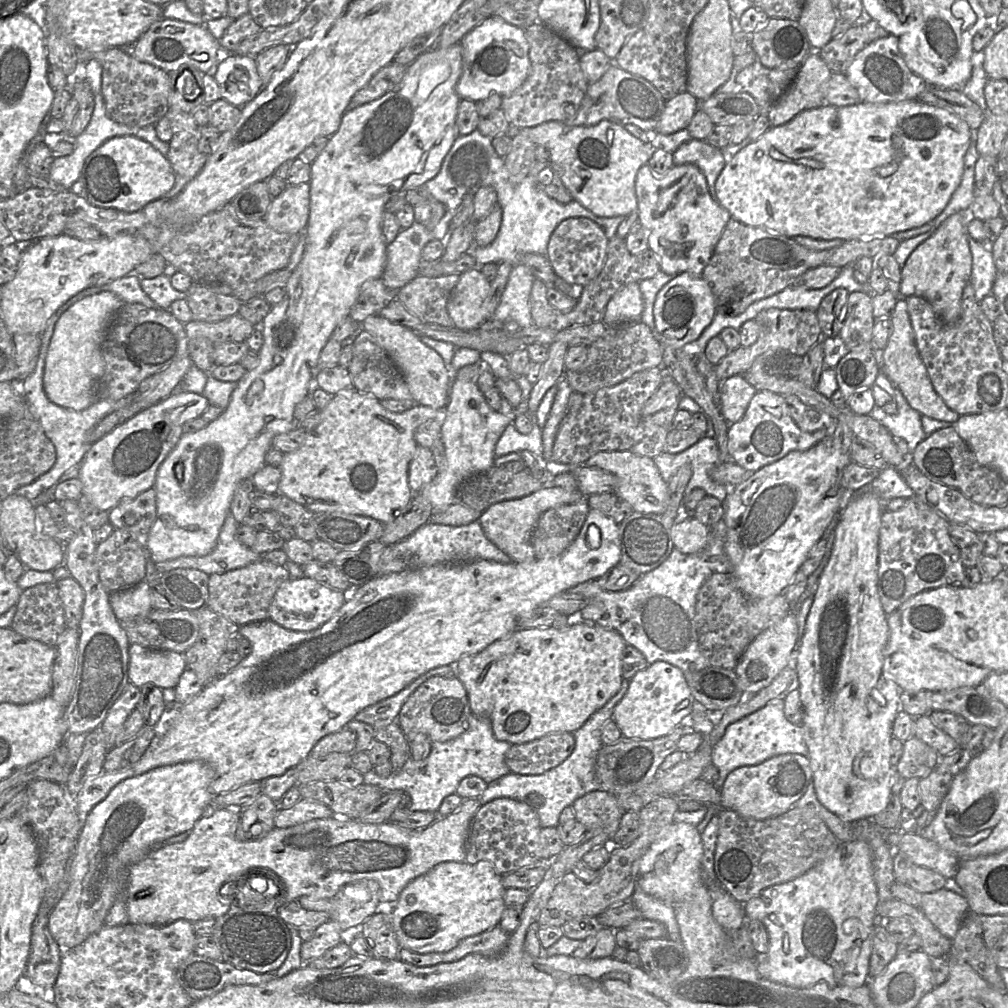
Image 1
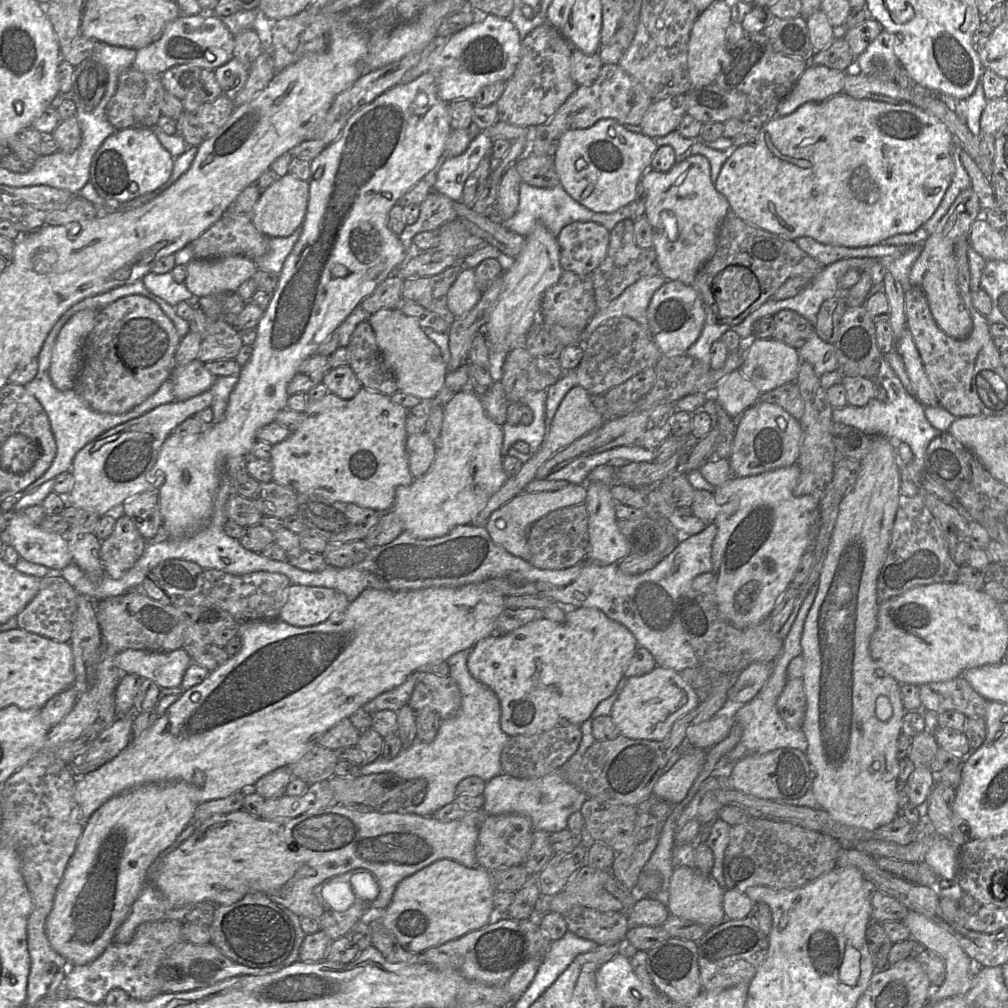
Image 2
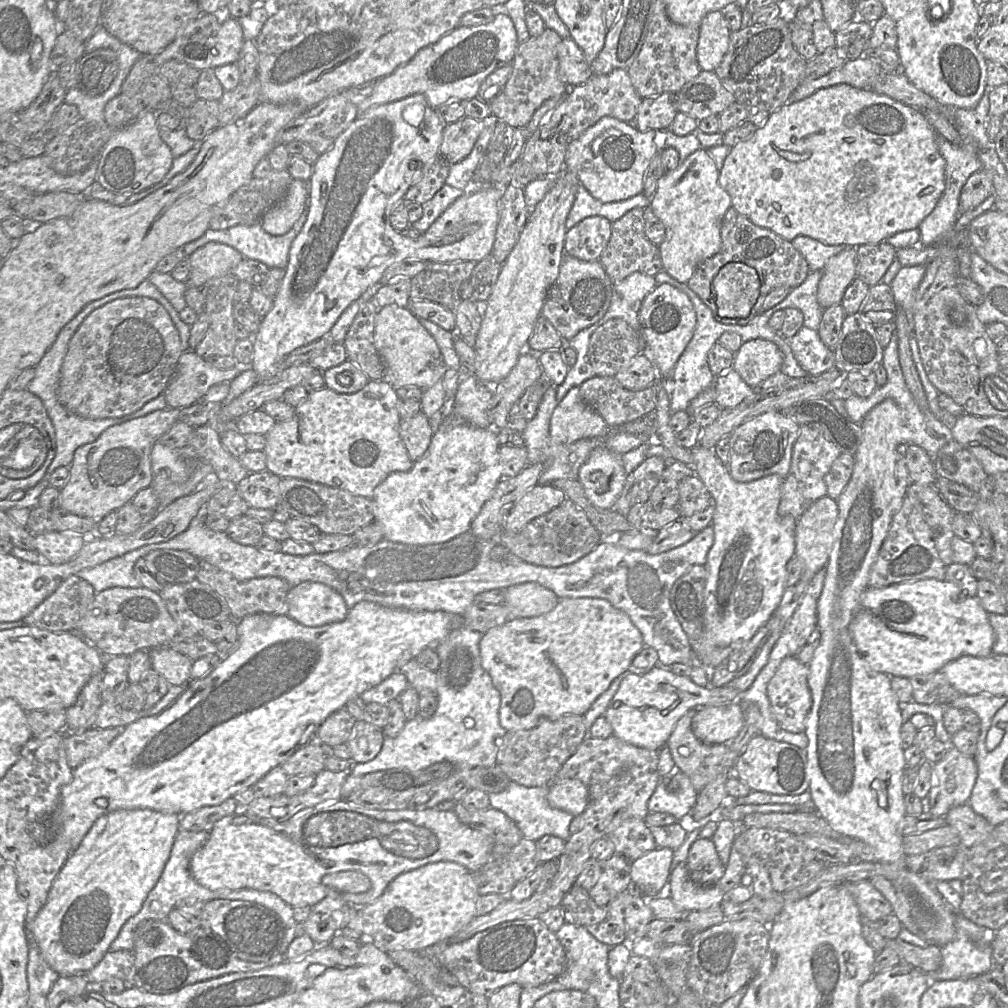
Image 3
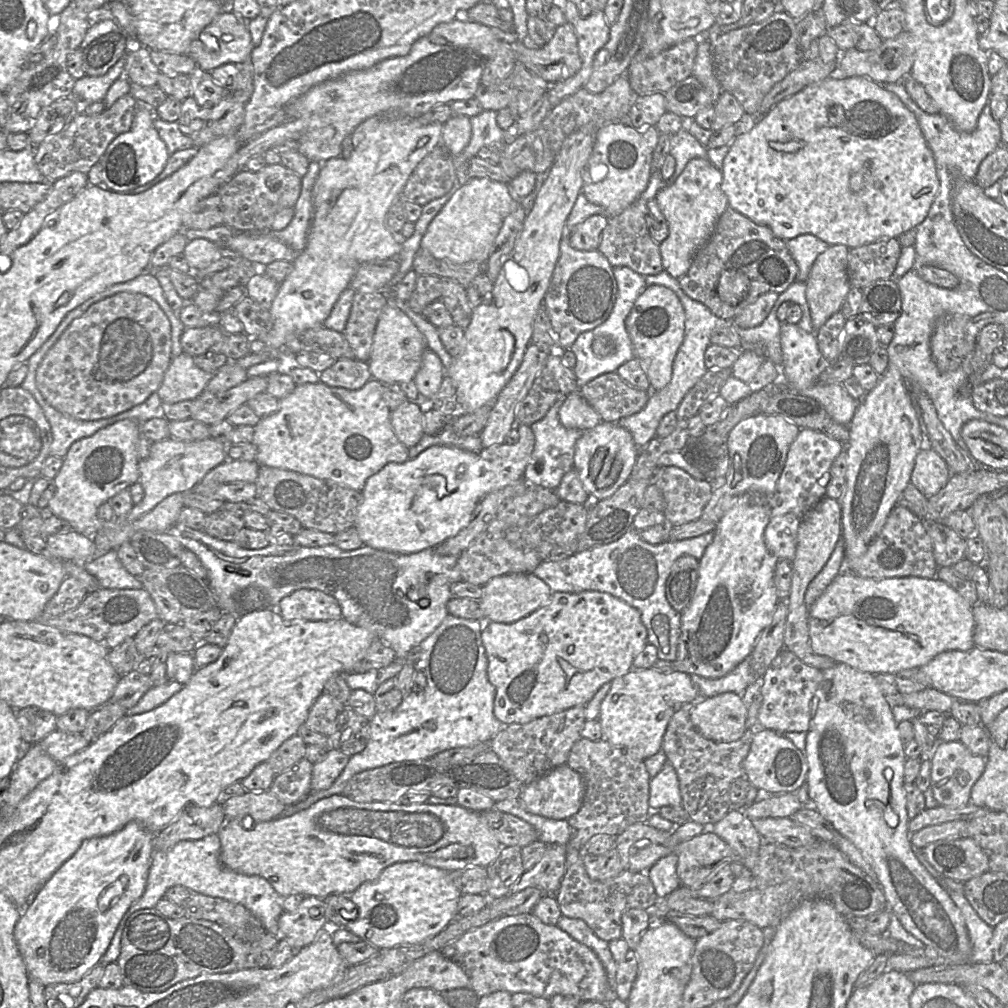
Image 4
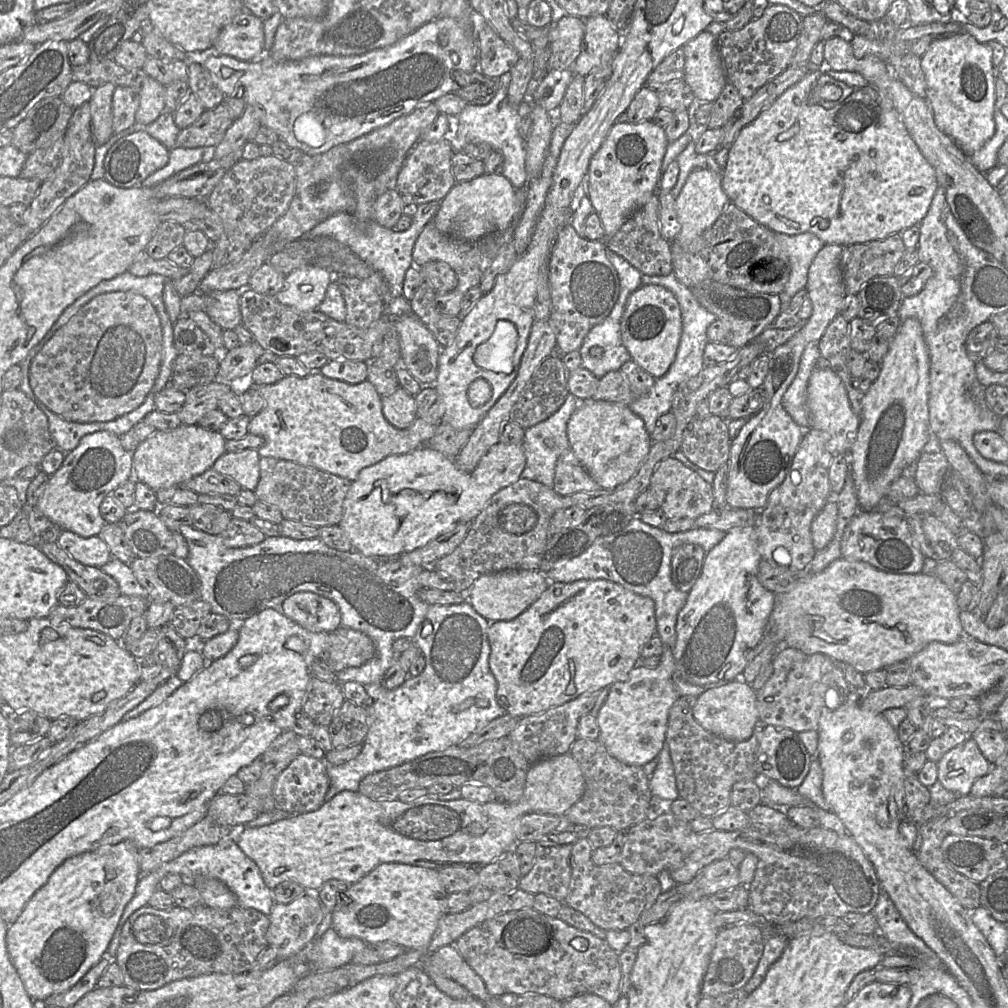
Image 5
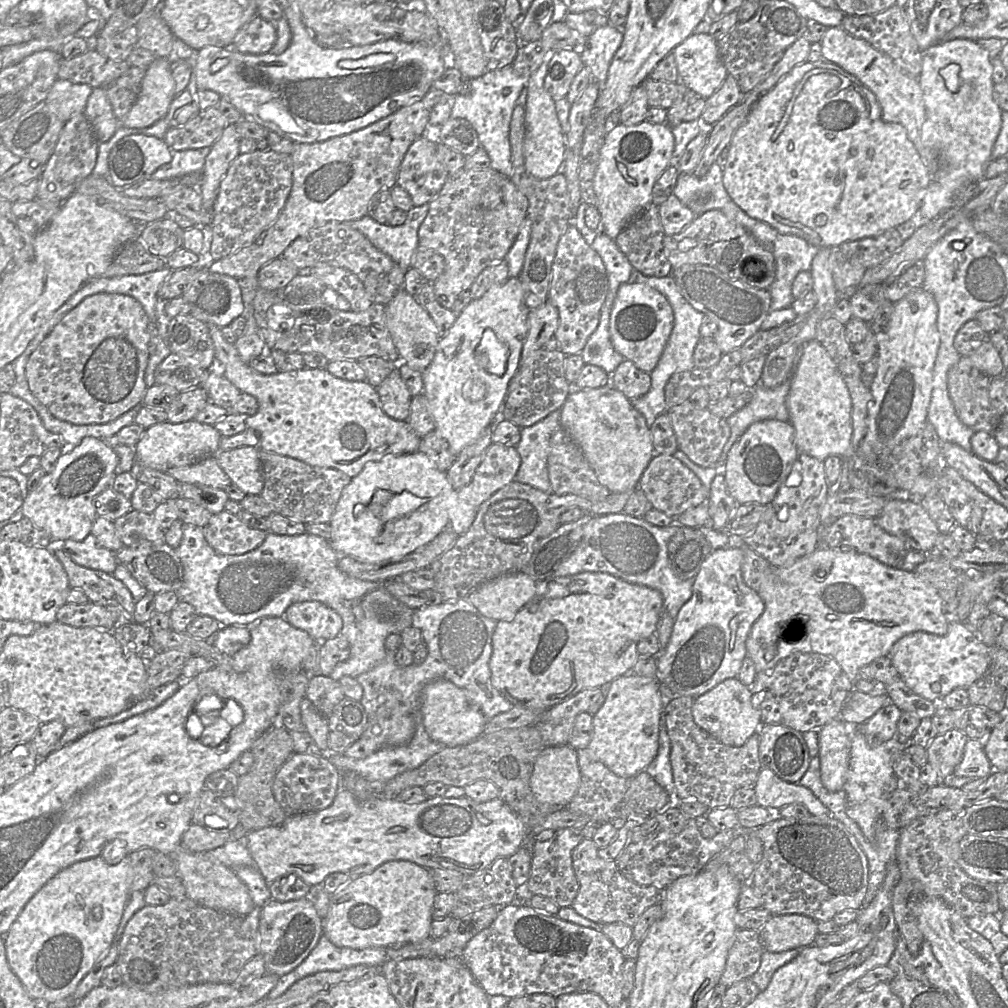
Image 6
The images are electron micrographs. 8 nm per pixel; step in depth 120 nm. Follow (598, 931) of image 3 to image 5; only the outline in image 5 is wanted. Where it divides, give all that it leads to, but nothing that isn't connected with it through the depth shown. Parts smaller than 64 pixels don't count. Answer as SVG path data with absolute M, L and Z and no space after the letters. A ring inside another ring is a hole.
M587 838L573 845L569 858L571 890L563 904L581 912L604 931L627 929L662 893L660 883L656 876L630 874L619 863L597 866L591 860L593 850Z

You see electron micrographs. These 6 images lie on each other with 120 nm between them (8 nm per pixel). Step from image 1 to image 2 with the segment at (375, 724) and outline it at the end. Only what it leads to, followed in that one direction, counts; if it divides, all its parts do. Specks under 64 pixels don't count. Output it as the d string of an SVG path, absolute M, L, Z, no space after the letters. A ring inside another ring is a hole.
M418 671L413 672L401 685L378 695L362 708L369 714L381 710L397 712L401 707L409 703L419 675Z

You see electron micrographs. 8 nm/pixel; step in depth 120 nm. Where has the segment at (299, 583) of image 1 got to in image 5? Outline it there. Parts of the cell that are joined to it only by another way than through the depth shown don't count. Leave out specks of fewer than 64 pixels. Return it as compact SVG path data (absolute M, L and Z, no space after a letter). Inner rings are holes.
M297 592L281 605L282 613L315 633L332 633L341 627L341 613L332 600L313 592Z

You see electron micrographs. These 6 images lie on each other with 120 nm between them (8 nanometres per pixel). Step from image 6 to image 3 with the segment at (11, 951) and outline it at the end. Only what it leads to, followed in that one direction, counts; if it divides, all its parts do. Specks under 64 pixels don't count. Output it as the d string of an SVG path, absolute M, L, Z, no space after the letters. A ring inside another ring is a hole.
M151 809L118 810L98 818L79 847L70 854L48 892L47 900L28 925L28 934L59 976L87 974L109 951L124 924L141 909L158 882L179 832L180 815Z

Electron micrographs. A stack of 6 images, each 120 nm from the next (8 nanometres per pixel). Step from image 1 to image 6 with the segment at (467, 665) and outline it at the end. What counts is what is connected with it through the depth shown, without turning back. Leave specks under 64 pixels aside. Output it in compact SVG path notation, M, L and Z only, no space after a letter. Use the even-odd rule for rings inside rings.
M582 572L572 576L553 576L537 582L536 595L513 618L497 621L492 635L492 654L489 661L491 683L513 706L522 706L532 710L548 710L582 690L600 688L602 685L611 683L616 678L624 675L626 671L632 670L636 663L639 656L638 643L651 634L655 634L657 624L664 612L663 596L658 590L629 583L609 573Z

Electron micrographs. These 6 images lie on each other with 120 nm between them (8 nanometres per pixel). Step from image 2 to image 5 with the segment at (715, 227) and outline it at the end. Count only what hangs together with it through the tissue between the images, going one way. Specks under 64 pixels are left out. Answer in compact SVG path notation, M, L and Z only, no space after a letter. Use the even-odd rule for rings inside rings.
M702 168L693 170L675 198L677 219L681 225L676 242L690 243L717 220L728 203L730 200L722 188L722 173Z

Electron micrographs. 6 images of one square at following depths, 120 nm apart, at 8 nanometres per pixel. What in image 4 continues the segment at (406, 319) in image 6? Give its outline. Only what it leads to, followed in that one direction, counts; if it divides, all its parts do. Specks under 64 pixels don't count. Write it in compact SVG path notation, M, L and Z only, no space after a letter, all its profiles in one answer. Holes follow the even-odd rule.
M427 348L422 355L421 366L414 377L420 398L427 401L435 395L445 377L445 368L438 355Z

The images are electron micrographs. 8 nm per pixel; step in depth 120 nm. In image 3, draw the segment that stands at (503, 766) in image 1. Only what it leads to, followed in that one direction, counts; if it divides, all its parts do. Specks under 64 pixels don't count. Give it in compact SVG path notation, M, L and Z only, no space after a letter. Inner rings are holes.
M461 626L450 632L435 647L439 657L440 665L436 671L437 675L437 709L435 714L424 719L416 716L414 719L406 721L401 733L395 738L385 737L379 754L369 762L353 763L350 774L353 776L363 776L368 773L388 770L393 768L406 768L410 771L420 772L432 764L448 761L454 766L451 774L439 782L438 790L431 796L425 804L416 806L412 810L425 810L436 808L437 810L453 810L456 802L451 800L451 789L459 782L463 782L463 771L474 767L490 767L496 764L498 752L498 740L502 738L507 730L503 728L499 721L499 710L501 696L494 686L488 672L482 667L479 643L482 633L474 631L465 626Z

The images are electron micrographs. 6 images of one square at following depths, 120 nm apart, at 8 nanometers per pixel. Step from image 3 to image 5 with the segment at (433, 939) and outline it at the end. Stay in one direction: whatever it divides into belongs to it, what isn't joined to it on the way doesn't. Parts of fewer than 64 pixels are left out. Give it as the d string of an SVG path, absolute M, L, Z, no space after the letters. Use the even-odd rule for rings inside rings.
M395 862L380 864L352 884L344 895L350 898L350 904L343 906L343 900L339 898L332 912L331 927L340 937L359 938L370 944L393 943L417 951L427 951L438 923L445 915L448 896L437 870Z

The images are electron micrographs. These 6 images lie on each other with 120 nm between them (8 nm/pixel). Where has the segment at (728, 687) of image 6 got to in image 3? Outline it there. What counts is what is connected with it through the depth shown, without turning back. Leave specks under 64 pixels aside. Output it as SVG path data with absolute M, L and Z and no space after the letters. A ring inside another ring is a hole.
M740 702L721 706L703 706L695 711L691 727L694 735L706 744L729 743L744 724Z

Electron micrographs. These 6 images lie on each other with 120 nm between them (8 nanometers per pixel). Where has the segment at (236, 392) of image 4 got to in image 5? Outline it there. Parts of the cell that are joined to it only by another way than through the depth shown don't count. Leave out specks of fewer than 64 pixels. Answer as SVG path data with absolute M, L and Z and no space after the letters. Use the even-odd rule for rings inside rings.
M215 381L187 391L184 406L176 413L181 423L198 424L208 412L218 409L219 399L232 388L232 384Z

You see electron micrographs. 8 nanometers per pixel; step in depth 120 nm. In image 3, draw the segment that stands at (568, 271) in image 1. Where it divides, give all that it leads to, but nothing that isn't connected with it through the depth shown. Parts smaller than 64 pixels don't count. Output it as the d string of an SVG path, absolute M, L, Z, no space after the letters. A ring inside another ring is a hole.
M600 216L583 219L566 232L564 252L582 261L599 260L611 236L611 222Z

